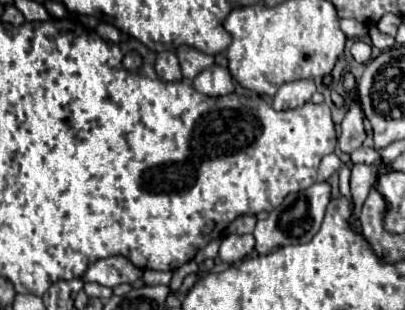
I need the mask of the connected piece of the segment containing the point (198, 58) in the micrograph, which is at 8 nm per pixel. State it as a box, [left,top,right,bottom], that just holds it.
[177,45,213,79]

